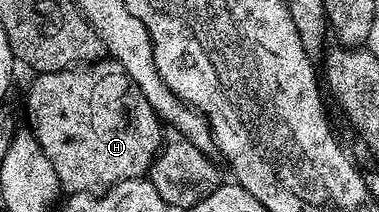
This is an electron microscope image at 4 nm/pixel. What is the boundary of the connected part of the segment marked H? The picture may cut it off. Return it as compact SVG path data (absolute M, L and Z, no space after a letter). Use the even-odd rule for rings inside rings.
M99 60L93 63L93 65L87 64L81 68L38 74L35 79L35 82L30 86L30 118L34 121L32 133L38 139L44 156L48 156L48 160L52 160L52 168L56 168L58 185L63 191L70 194L104 194L116 184L120 184L129 178L141 178L149 171L151 164L153 164L155 158L158 156L158 151L164 145L164 133L162 134L163 123L160 121L159 114L152 108L152 104L148 104L148 100L144 96L142 89L126 75L124 68L119 62Z

